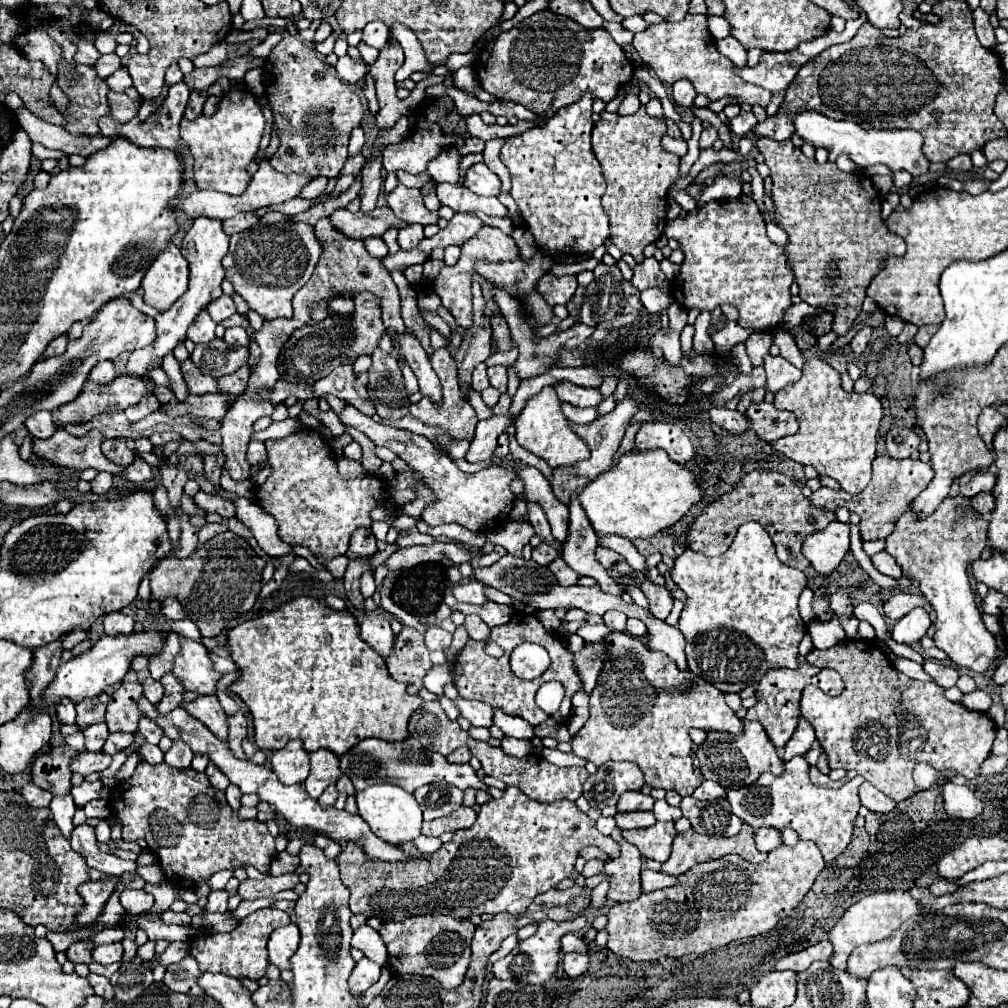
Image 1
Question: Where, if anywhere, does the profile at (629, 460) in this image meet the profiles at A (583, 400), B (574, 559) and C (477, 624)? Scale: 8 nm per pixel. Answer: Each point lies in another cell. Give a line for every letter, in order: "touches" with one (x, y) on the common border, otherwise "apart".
A: apart
B: touches (585, 513)
C: apart

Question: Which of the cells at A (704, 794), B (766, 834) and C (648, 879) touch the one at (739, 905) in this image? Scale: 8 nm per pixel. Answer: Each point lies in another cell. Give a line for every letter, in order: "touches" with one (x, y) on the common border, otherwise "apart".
A: apart
B: touches (775, 848)
C: touches (662, 888)

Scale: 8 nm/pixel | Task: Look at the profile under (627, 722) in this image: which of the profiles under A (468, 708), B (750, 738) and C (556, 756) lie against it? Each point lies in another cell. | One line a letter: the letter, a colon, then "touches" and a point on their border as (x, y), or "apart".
A: apart
B: touches (729, 732)
C: touches (579, 755)

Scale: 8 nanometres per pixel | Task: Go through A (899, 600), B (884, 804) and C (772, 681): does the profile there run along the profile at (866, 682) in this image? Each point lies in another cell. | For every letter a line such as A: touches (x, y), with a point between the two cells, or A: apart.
A: apart
B: touches (876, 788)
C: touches (819, 687)

